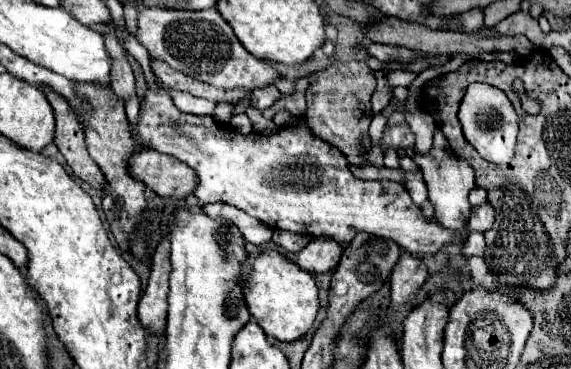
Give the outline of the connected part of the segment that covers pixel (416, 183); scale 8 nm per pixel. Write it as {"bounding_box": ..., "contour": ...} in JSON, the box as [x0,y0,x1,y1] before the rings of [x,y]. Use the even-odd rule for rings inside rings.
{"bounding_box":[406,173,426,205],"contour":[[[406,173],[406,189],[416,205],[426,201],[426,183],[422,181],[420,173]]]}

